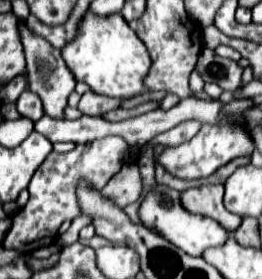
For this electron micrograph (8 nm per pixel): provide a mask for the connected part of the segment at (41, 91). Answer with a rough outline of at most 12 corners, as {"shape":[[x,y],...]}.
{"shape":[[19,21],[29,89],[63,119],[75,77],[61,51]]}

